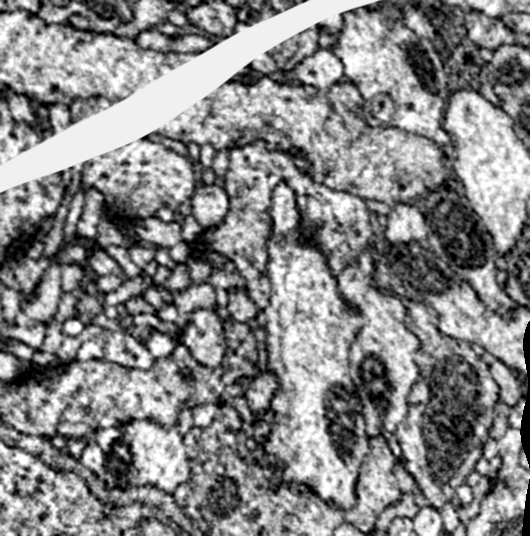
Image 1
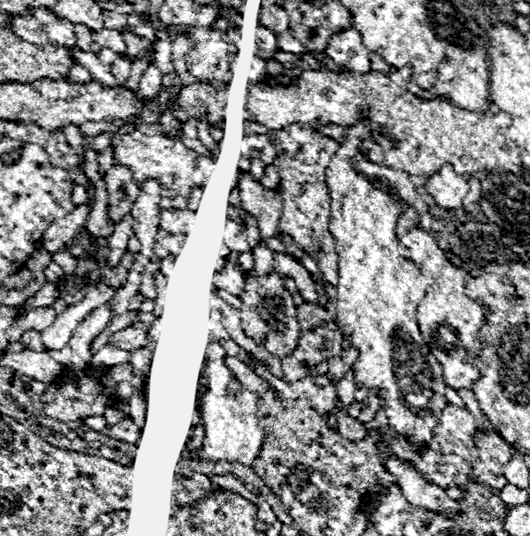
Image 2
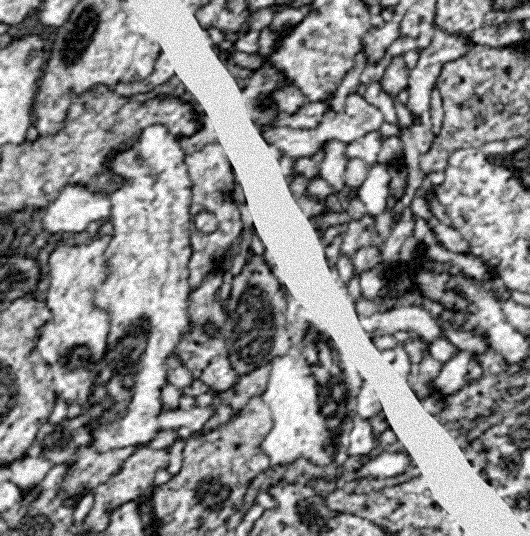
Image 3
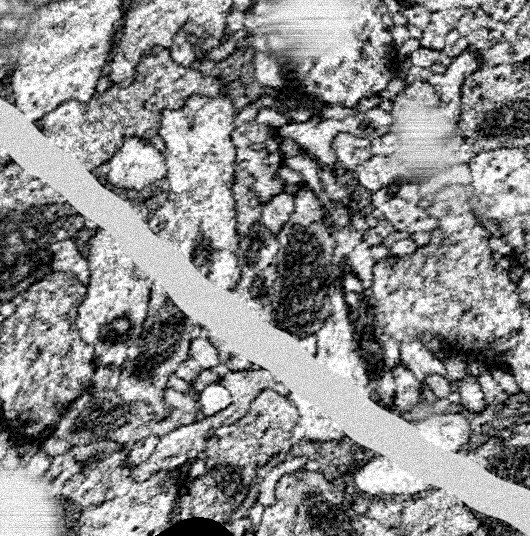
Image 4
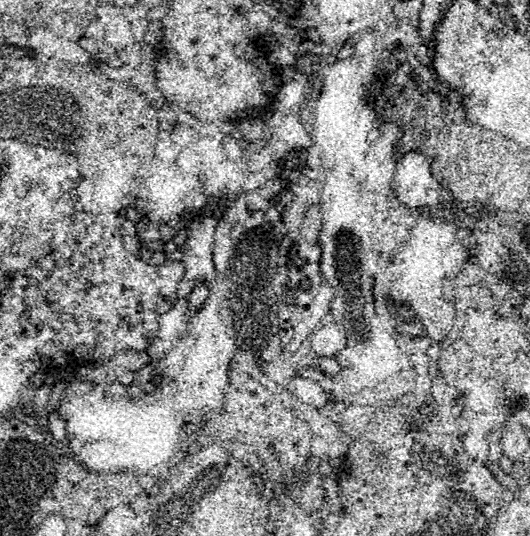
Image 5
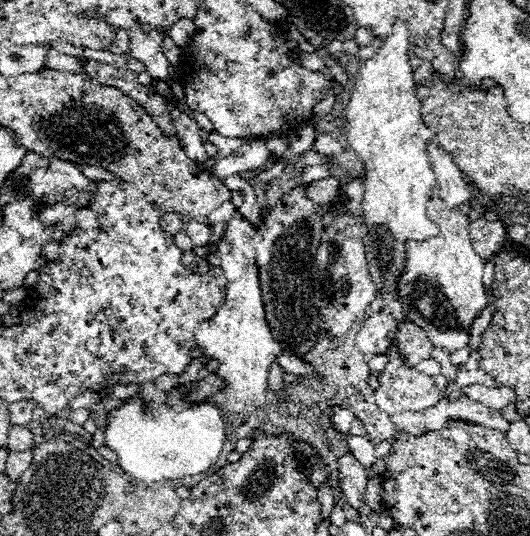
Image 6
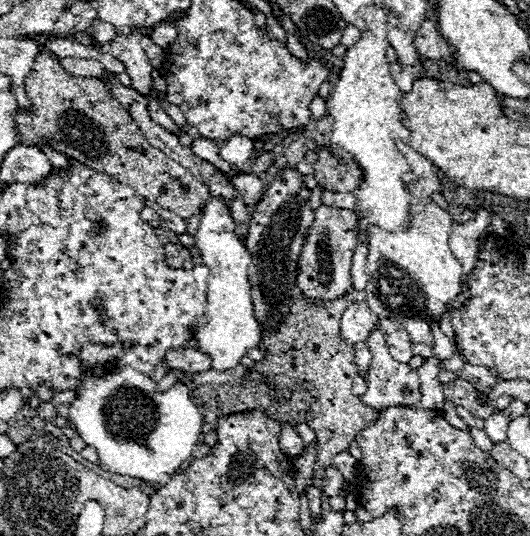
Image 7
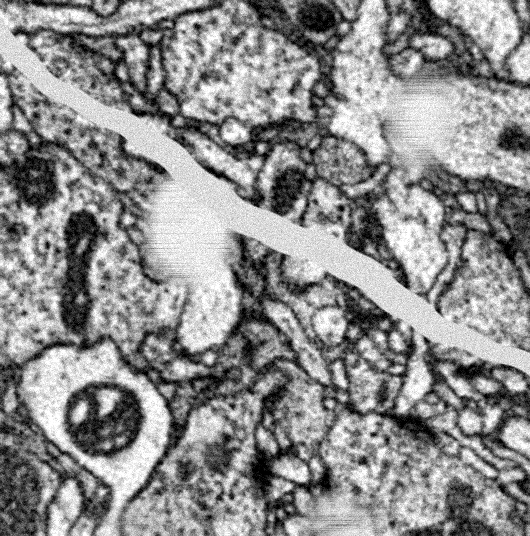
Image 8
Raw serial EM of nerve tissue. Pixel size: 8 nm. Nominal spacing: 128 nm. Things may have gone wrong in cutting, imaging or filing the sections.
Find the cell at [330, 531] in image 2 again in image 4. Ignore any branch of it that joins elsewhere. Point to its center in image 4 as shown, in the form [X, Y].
[232, 455]

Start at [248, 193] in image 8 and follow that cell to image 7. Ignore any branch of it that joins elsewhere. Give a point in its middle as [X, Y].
[251, 188]

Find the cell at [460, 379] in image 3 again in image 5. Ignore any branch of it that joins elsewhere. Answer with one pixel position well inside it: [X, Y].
[57, 424]

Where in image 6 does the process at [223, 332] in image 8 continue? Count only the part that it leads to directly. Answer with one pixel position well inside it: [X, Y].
[238, 336]

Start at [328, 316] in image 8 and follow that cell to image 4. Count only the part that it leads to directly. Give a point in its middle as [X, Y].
[203, 353]

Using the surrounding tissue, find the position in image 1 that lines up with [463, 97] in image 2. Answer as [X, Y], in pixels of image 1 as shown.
[418, 122]

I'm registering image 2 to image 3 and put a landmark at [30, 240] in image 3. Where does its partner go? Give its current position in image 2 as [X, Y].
[482, 206]

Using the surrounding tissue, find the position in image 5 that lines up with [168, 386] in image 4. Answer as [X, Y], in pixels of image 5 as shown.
[357, 382]

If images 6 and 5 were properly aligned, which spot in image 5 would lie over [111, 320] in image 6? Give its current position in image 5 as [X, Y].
[72, 307]

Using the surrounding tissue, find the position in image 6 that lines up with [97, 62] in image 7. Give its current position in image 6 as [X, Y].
[116, 66]

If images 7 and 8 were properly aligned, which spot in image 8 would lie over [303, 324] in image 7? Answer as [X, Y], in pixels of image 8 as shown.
[275, 335]

